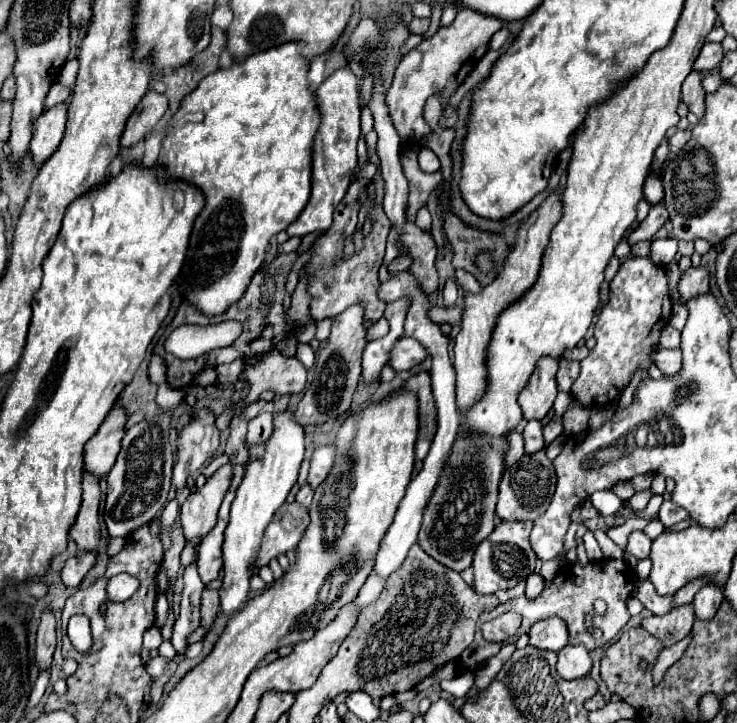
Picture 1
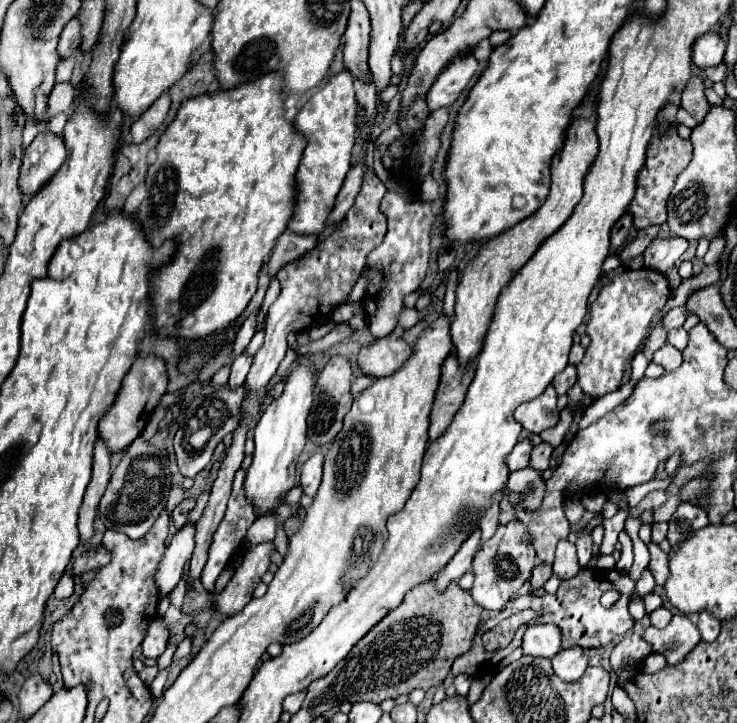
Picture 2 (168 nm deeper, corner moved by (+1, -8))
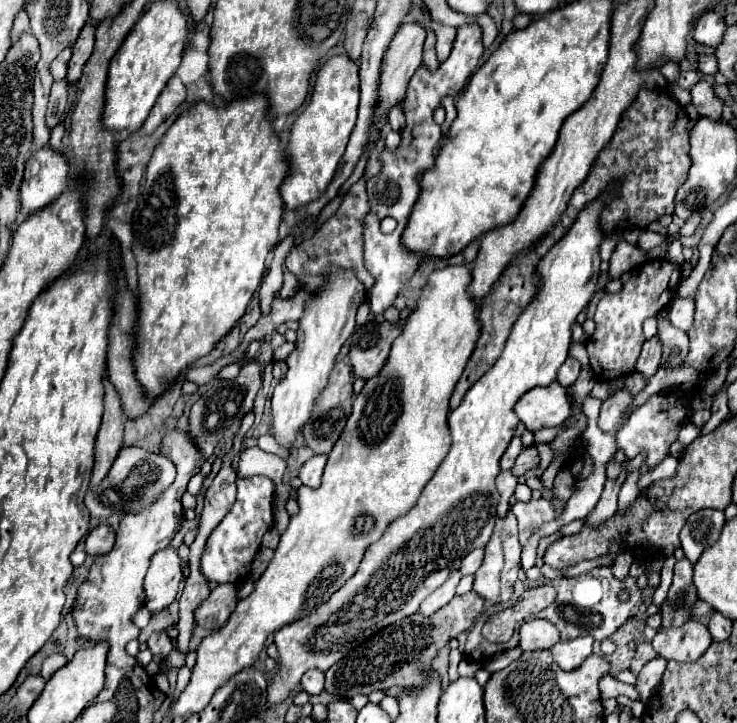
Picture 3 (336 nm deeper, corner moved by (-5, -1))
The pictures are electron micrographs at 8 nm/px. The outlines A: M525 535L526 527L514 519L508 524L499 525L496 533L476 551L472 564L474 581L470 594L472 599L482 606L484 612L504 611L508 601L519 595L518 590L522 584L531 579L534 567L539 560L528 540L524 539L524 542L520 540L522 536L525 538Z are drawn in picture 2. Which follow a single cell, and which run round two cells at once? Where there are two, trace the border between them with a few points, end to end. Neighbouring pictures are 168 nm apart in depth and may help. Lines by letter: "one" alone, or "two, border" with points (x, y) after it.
A: one

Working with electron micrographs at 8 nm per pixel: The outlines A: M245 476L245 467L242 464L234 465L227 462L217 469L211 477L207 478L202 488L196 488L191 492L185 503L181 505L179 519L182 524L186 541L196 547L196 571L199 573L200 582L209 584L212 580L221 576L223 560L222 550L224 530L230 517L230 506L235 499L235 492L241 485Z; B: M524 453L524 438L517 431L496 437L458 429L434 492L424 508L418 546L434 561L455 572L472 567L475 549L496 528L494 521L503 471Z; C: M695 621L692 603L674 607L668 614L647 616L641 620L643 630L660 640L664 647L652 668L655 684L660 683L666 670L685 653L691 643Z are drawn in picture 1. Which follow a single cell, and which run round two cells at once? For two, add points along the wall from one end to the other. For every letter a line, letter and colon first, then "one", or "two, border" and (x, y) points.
A: two, border (234, 465), (231, 483), (218, 509), (216, 522), (195, 546)
B: two, border (511, 434), (508, 437), (508, 449), (504, 455), (505, 467)
C: two, border (691, 633), (672, 645), (664, 647)

